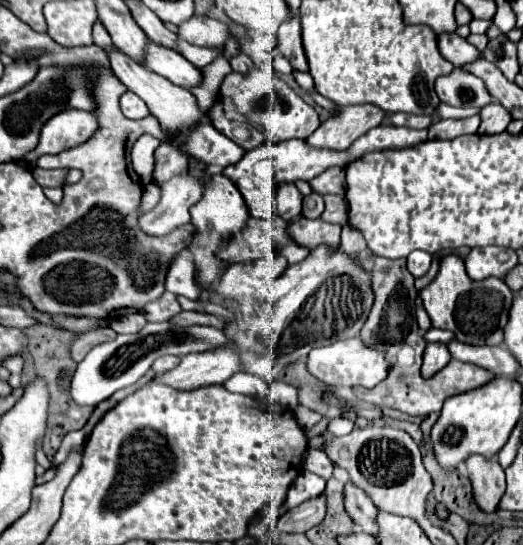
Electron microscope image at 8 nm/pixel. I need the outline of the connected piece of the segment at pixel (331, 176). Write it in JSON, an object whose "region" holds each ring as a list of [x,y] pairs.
{"region":[[[327,168],[315,180],[311,180],[311,188],[317,194],[343,194],[345,192],[345,168]]]}

